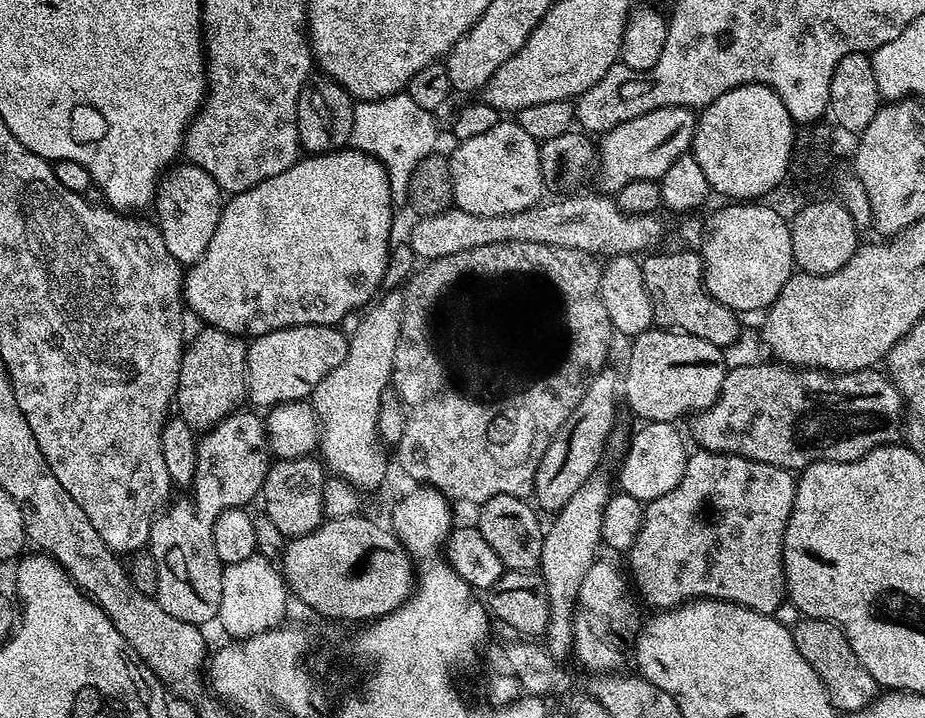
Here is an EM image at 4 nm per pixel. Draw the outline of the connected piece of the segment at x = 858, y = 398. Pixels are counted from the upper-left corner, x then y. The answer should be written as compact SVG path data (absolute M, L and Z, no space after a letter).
M768 363L727 369L716 401L691 417L692 436L703 451L745 456L770 466L803 470L823 460L834 464L854 462L870 450L901 439L904 399L883 371L863 368L857 372L821 372L815 368Z

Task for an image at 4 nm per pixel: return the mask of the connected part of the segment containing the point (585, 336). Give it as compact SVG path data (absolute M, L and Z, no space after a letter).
M494 242L494 246L474 246L474 250L462 250L462 254L450 254L446 258L429 260L423 266L417 267L416 271L408 277L407 285L403 289L404 317L402 318L402 330L398 338L398 350L394 354L391 387L395 388L400 396L405 412L405 428L402 430L400 440L394 444L394 450L396 450L396 456L394 452L394 460L395 463L396 460L400 463L401 470L410 479L416 480L412 482L420 486L436 488L443 496L447 496L449 501L465 500L466 503L473 504L473 506L485 504L490 498L494 498L494 494L514 494L515 496L525 498L533 495L532 483L536 477L538 462L542 458L542 454L546 454L550 442L558 434L562 422L566 422L566 418L570 418L574 406L578 406L582 394L588 389L588 381L607 365L604 363L608 360L608 343L614 339L614 333L610 318L606 318L606 306L602 306L602 294L600 293L601 267L601 261L597 257L582 250L566 250L566 246L542 246L542 242Z

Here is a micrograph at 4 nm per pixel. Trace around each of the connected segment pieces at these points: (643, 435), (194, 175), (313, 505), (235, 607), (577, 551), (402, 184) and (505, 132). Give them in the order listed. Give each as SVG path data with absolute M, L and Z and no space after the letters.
M653 420L640 427L644 428L631 433L626 451L623 453L625 456L620 464L618 488L619 491L630 494L635 500L647 502L654 498L662 498L662 494L670 494L670 490L678 486L686 470L690 452L689 449L684 449L684 440L680 437L675 423Z
M180 162L164 173L156 190L154 220L166 242L166 250L170 250L182 266L191 266L195 260L202 258L206 246L210 246L221 207L222 193L218 182L214 182L214 178L196 164Z
M312 456L269 463L262 489L263 515L268 516L270 522L278 526L278 530L282 530L285 538L310 534L325 519L322 506L322 486L325 479L325 465Z
M260 553L245 561L225 565L222 576L222 604L218 624L235 639L244 639L256 633L279 627L285 620L290 593L281 571L273 561Z
M603 475L591 476L582 487L555 513L552 525L547 525L542 542L542 558L539 573L546 582L546 594L550 594L550 618L546 630L542 634L542 643L551 656L566 657L572 651L574 626L572 620L578 611L577 600L582 578L585 577L592 563L602 548L602 514L606 510L606 502L610 495L608 484Z
M406 92L396 93L384 99L355 103L354 126L351 130L351 145L382 162L390 178L391 194L395 203L407 201L410 176L418 162L436 149L438 128L436 118L415 105Z
M501 119L486 134L477 134L475 138L459 141L456 149L448 156L450 178L453 179L452 203L457 208L466 210L466 214L514 214L541 203L543 192L546 192L542 166L540 165L540 144L518 122Z

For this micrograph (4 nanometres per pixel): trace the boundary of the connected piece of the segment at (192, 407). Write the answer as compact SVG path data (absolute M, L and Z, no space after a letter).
M204 326L187 341L180 363L174 408L197 433L207 432L231 412L237 411L243 405L240 403L245 403L248 395L247 357L245 337L235 336L226 330Z

